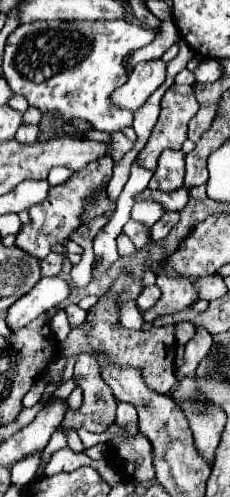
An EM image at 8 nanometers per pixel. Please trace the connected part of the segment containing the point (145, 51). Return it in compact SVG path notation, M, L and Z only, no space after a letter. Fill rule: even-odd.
M173 20L161 22L161 26L159 26L159 30L157 30L155 40L153 40L151 44L147 44L147 46L143 46L143 48L139 48L139 50L135 50L135 52L129 56L127 72L131 72L131 70L135 68L135 64L137 64L137 62L141 62L141 60L161 58L161 56L163 56L163 52L165 52L171 44L175 44L177 40L179 40L179 32L177 32L177 28L175 28Z

